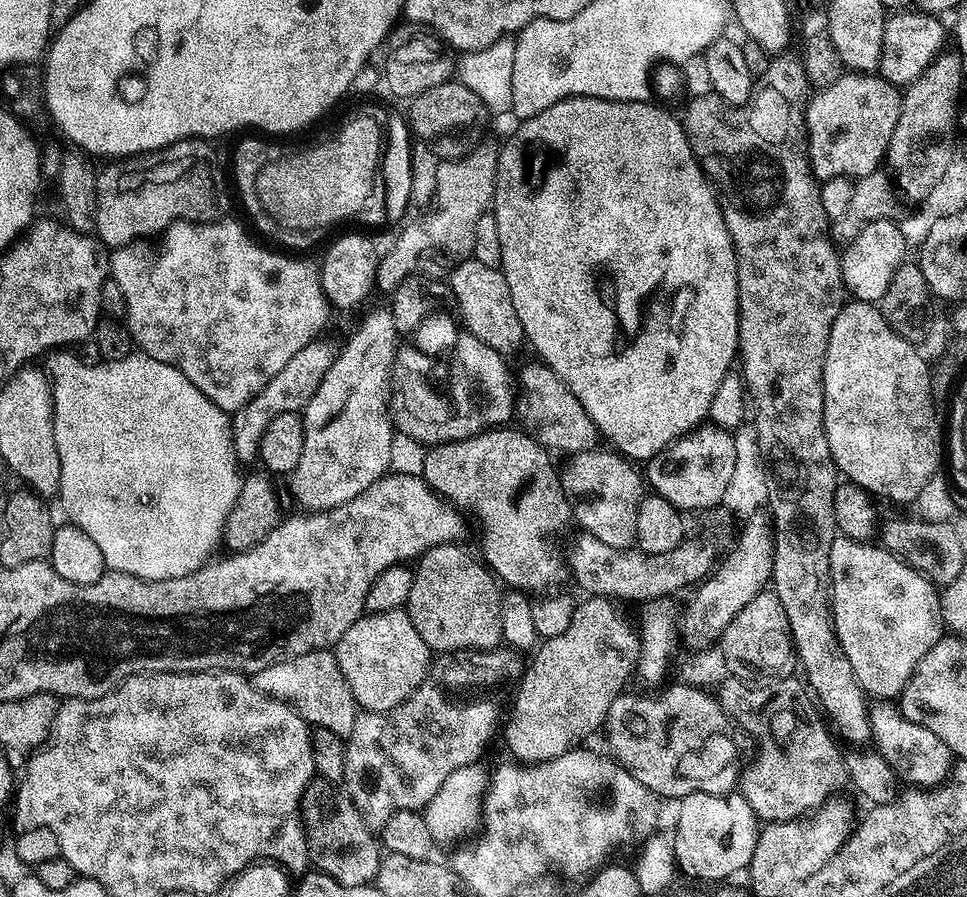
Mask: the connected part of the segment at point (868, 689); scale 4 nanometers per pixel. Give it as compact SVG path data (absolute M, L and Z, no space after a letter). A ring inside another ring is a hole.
M836 535L834 546L830 546L830 603L832 606L832 626L836 630L836 637L850 662L850 670L854 670L854 678L858 686L864 691L865 697L875 698L880 702L892 702L899 697L900 691L906 686L910 674L922 662L922 658L931 648L942 638L942 617L940 614L940 592L935 584L922 575L918 569L914 569L894 552L889 552L887 548L876 542L865 542L862 540L851 540L845 536Z

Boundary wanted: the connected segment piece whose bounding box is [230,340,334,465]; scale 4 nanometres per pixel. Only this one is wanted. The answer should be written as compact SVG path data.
M320 340L312 341L298 350L293 358L286 362L285 366L274 374L246 406L242 406L236 412L231 413L232 441L234 442L234 454L241 465L255 461L260 454L262 434L266 434L266 426L278 418L278 414L290 414L291 412L303 413L305 406L314 398L314 390L322 382L326 372L332 365L333 351L323 346Z

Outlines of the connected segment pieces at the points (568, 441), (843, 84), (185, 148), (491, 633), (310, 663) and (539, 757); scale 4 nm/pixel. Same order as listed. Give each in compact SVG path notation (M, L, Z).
M543 362L524 364L518 372L518 391L515 393L515 419L520 419L519 427L537 440L543 448L556 452L575 454L587 452L597 447L598 433L590 414L582 410L582 402Z
M849 71L829 88L819 89L809 99L806 113L808 125L808 159L812 161L812 175L823 182L832 178L850 176L859 178L870 175L881 167L888 151L890 134L898 126L901 89L879 74L861 74Z
M180 140L171 148L162 148L159 152L145 152L143 156L134 156L112 162L109 168L99 169L97 180L97 220L95 235L101 244L115 250L131 245L139 236L152 236L163 233L175 220L195 220L197 222L215 222L225 215L224 207L228 196L224 193L224 176L220 168L200 152L206 148L203 140Z
M456 542L436 544L414 564L406 611L422 640L436 654L484 654L499 649L504 638L501 585L487 564L460 546Z
M321 650L295 656L289 660L278 662L274 666L266 666L266 670L255 673L254 683L256 689L262 694L266 694L275 700L281 700L283 704L289 704L301 718L313 729L325 728L334 730L334 734L348 737L351 732L357 731L356 718L358 715L358 705L342 670L336 661L336 653L332 650Z
M588 596L584 598L581 604L577 603L572 609L572 617L570 618L570 626L566 626L566 630L562 630L562 634L558 634L554 638L544 640L543 643L535 649L534 655L531 657L532 665L524 672L524 677L520 680L520 685L516 688L516 693L512 696L512 713L508 716L508 725L504 728L504 736L508 739L508 748L513 752L515 759L521 765L541 764L550 758L558 758L562 754L572 751L573 748L583 745L584 739L591 732L596 732L605 727L608 715L610 714L610 706L614 706L614 698L618 698L627 688L628 679L637 671L640 662L641 650L641 633L628 621L628 616L620 608L621 605L615 599L606 596Z

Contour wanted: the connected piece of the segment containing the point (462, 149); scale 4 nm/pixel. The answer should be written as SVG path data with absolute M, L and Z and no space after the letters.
M456 78L426 90L421 96L415 97L411 104L412 109L406 112L406 116L410 121L411 131L419 139L437 142L436 140L442 139L443 136L450 135L455 128L461 128L464 131L460 136L460 144L439 145L438 151L441 157L450 160L458 160L473 150L477 143L476 135L479 134L484 119L489 119L490 116L487 106L480 100L478 94L474 94L473 90L468 89Z

